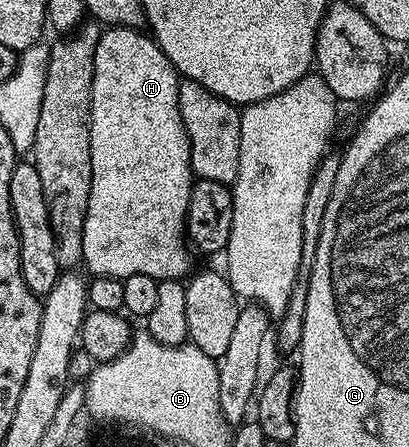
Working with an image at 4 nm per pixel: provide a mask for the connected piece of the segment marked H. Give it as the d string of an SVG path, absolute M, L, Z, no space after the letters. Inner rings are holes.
M117 25L104 28L100 32L97 51L95 52L93 91L91 92L91 186L89 187L89 207L83 228L82 268L88 269L88 274L120 279L129 275L149 275L153 280L161 282L177 281L186 278L192 272L192 250L189 248L186 231L187 208L189 207L193 174L191 172L189 135L185 131L185 123L181 119L181 107L179 106L180 80L179 72L175 70L173 63L165 55L165 51L161 51L155 38L148 35L143 29L130 29L124 25Z

